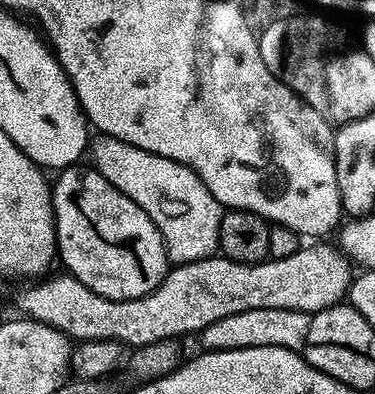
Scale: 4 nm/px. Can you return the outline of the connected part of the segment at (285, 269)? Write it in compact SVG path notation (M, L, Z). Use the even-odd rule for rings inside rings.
M304 243L300 249L286 258L271 258L253 265L231 261L223 255L213 255L169 268L168 274L162 279L154 291L138 299L111 301L83 285L77 277L63 275L41 280L33 289L28 289L20 297L20 305L27 316L33 321L41 321L58 331L62 331L69 339L77 342L93 341L94 339L110 339L120 342L125 347L139 347L146 343L158 343L158 339L171 337L183 338L184 333L199 334L210 323L218 323L218 319L226 319L226 315L238 315L242 311L258 311L259 309L289 309L314 314L331 305L341 304L348 296L348 288L354 280L353 262L347 253L335 244Z

